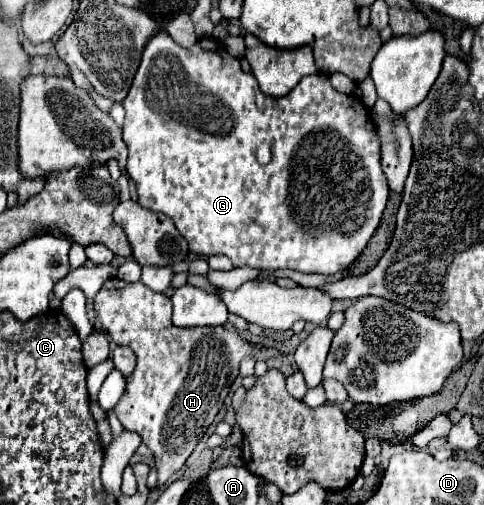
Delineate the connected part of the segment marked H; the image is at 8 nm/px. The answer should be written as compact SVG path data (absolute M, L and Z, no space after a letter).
M108 279L104 287L98 291L94 299L94 311L98 325L102 331L116 343L130 347L138 361L136 369L130 377L126 377L126 391L124 397L116 403L114 411L124 429L134 431L142 437L142 443L154 453L158 483L156 487L164 485L176 471L182 469L190 453L194 451L196 443L202 439L206 429L212 425L216 413L220 411L232 381L238 377L238 365L244 357L254 357L256 361L268 361L272 357L280 357L276 349L264 349L244 341L236 331L226 327L196 327L196 329L180 329L172 323L172 301L164 293L156 293L148 289L142 281L120 281Z

